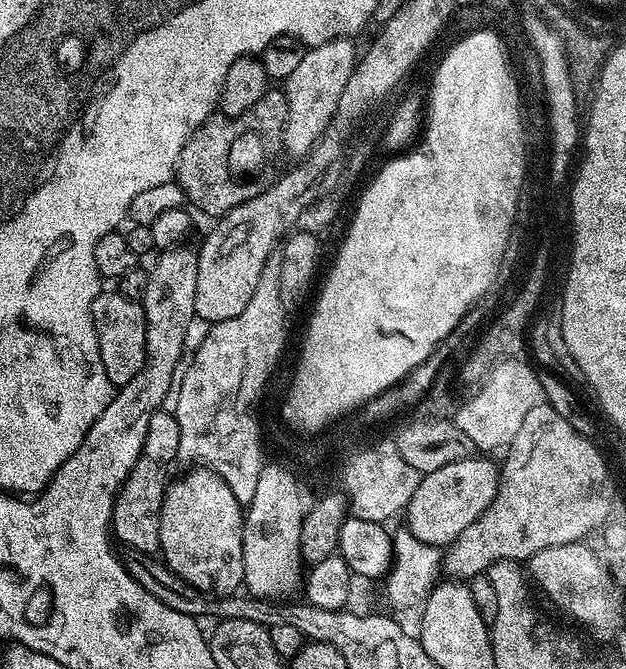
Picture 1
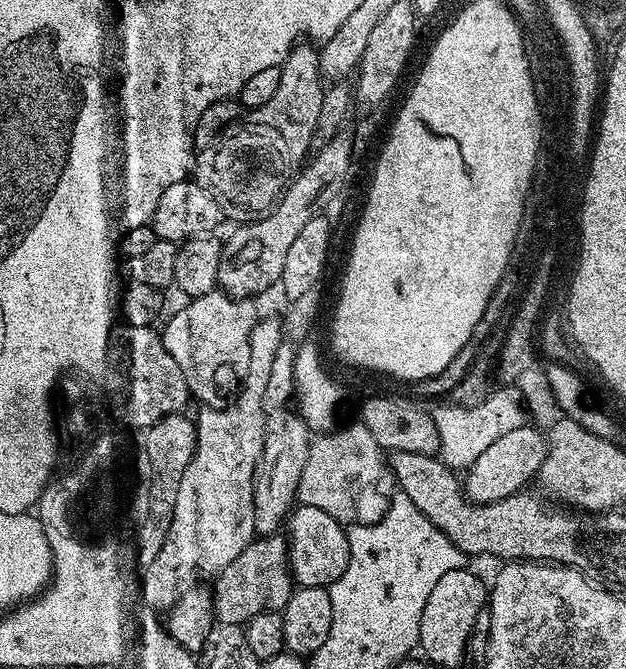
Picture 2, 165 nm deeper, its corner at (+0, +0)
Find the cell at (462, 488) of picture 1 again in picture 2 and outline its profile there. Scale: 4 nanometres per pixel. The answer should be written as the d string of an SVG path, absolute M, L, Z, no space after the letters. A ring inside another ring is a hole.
M531 426L511 430L510 434L497 438L484 453L474 458L462 480L464 495L481 504L493 504L502 498L510 498L516 492L525 491L531 485L528 483L539 477L547 453L548 442L543 431L539 432Z

